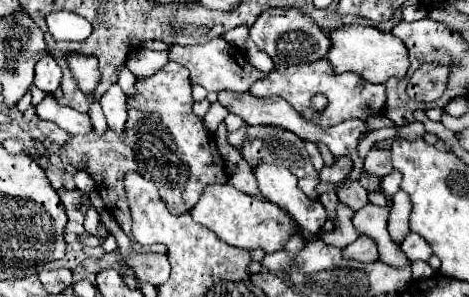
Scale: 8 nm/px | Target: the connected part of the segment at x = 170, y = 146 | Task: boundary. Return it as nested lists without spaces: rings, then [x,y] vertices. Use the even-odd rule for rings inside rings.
[[[168,62],[156,74],[144,80],[136,80],[134,88],[136,94],[126,98],[128,120],[122,132],[106,130],[104,134],[98,134],[96,130],[90,130],[84,136],[70,136],[70,140],[66,140],[62,148],[66,150],[76,170],[84,170],[94,178],[96,190],[102,194],[108,210],[114,214],[122,230],[132,240],[132,248],[136,252],[144,252],[146,248],[140,246],[130,232],[132,214],[124,194],[126,172],[138,172],[140,176],[154,180],[160,198],[174,214],[188,212],[198,202],[198,196],[202,194],[206,184],[226,182],[228,174],[224,172],[226,164],[214,144],[214,136],[206,130],[202,118],[192,112],[194,100],[190,72],[186,72],[182,64]],[[98,174],[102,174],[100,186]]]

